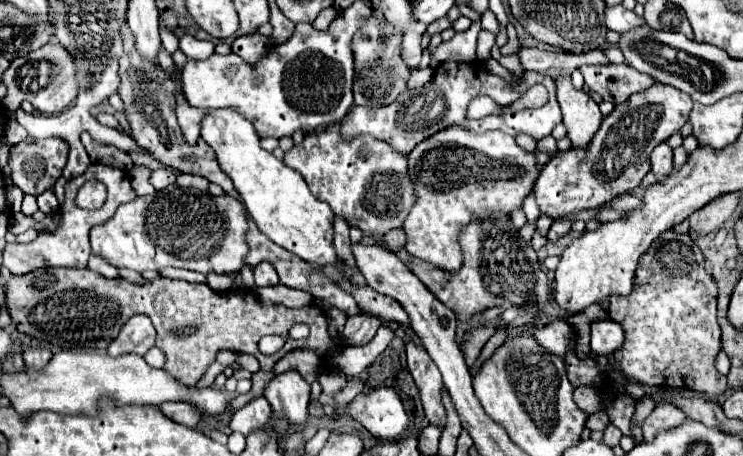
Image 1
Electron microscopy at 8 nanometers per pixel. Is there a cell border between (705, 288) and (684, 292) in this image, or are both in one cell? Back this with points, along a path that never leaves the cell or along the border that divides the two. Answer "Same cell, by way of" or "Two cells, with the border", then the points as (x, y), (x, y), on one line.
Same cell, by way of (699, 290)

